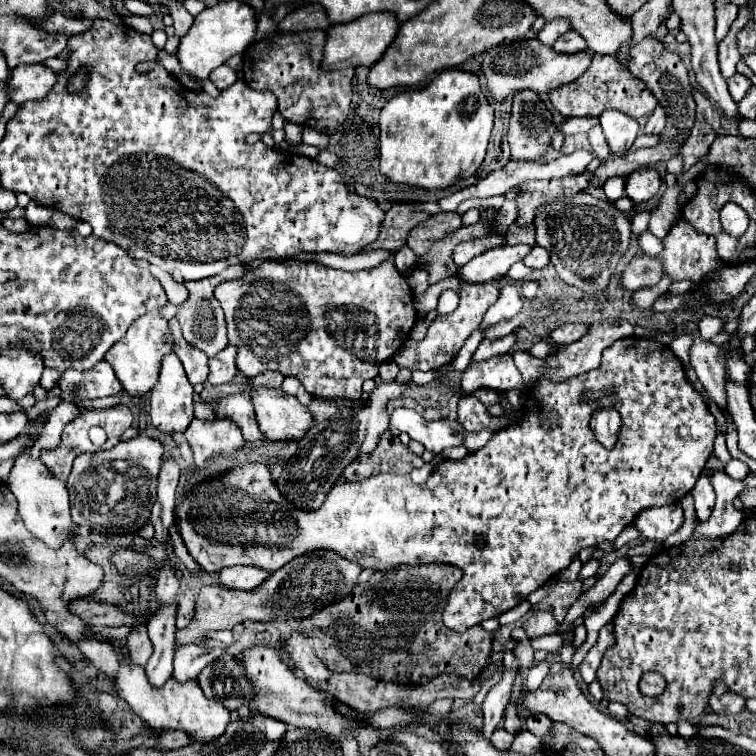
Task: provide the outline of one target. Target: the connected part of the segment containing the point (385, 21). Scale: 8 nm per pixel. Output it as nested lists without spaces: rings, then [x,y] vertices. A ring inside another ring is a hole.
[[[391,11],[363,15],[351,23],[339,23],[335,27],[329,27],[323,67],[327,67],[327,71],[345,69],[345,67],[371,67],[373,63],[377,63],[383,57],[385,49],[397,37],[397,31],[399,31],[399,21],[397,21],[395,13],[391,13]]]

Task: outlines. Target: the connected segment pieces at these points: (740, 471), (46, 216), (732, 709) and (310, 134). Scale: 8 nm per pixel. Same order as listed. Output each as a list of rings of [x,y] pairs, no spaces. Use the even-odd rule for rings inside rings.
[[[732,459],[725,467],[725,473],[727,473],[734,480],[744,479],[749,473],[749,467],[736,459]]]
[[[31,201],[25,211],[27,211],[27,221],[29,221],[31,225],[49,223],[49,219],[51,219],[51,215],[53,215],[53,209],[51,209],[51,207],[43,207],[43,205],[35,203],[35,201]]]
[[[717,683],[711,689],[711,697],[709,697],[709,707],[715,713],[721,715],[729,715],[735,717],[745,709],[745,699],[741,699],[737,693],[729,691],[729,687],[725,683]]]
[[[303,131],[303,143],[325,149],[327,143],[329,143],[329,139],[323,139],[323,135],[319,135],[319,131]]]

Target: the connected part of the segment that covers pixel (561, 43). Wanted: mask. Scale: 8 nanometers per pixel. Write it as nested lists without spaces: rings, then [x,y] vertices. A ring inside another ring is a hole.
[[[567,31],[565,35],[561,35],[555,45],[553,45],[555,51],[559,53],[575,53],[575,51],[587,51],[587,43],[583,43],[583,37],[577,33],[577,31]]]

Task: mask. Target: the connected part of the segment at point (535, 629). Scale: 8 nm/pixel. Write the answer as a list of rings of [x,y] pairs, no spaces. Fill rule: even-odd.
[[[537,611],[525,621],[525,633],[535,639],[539,635],[551,635],[551,633],[557,633],[557,619],[550,611]]]

